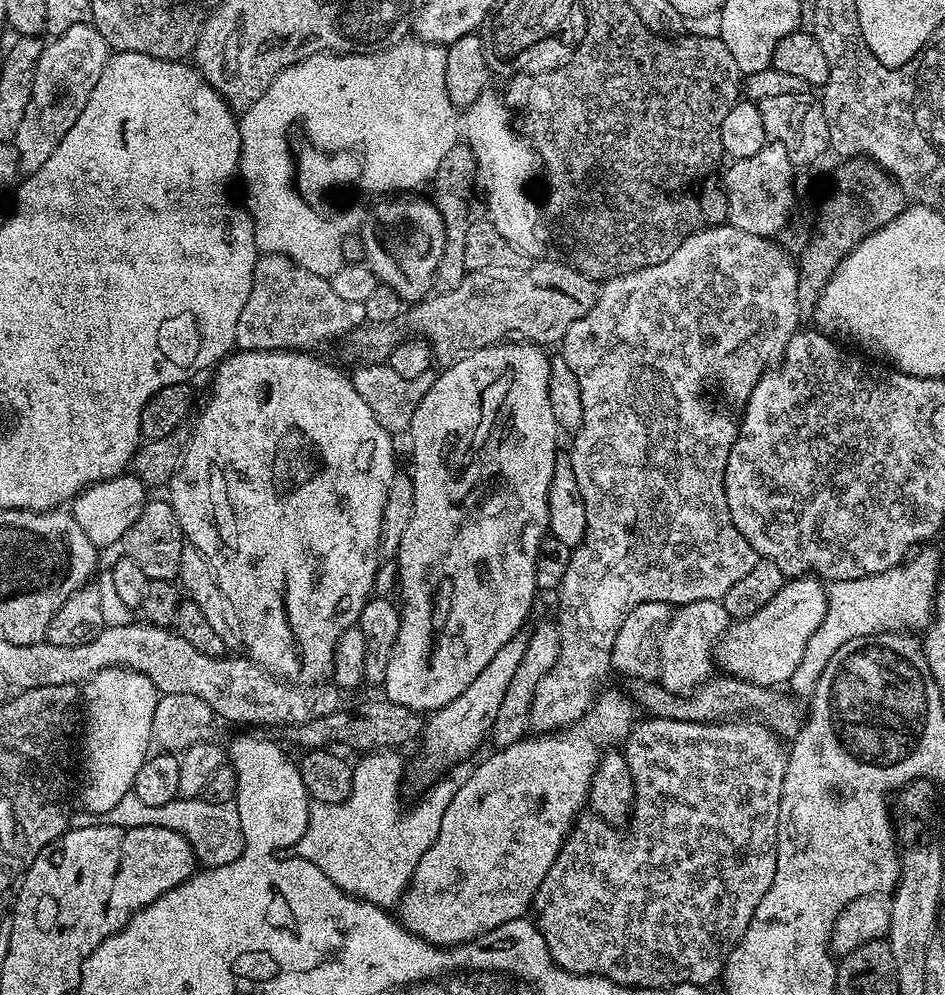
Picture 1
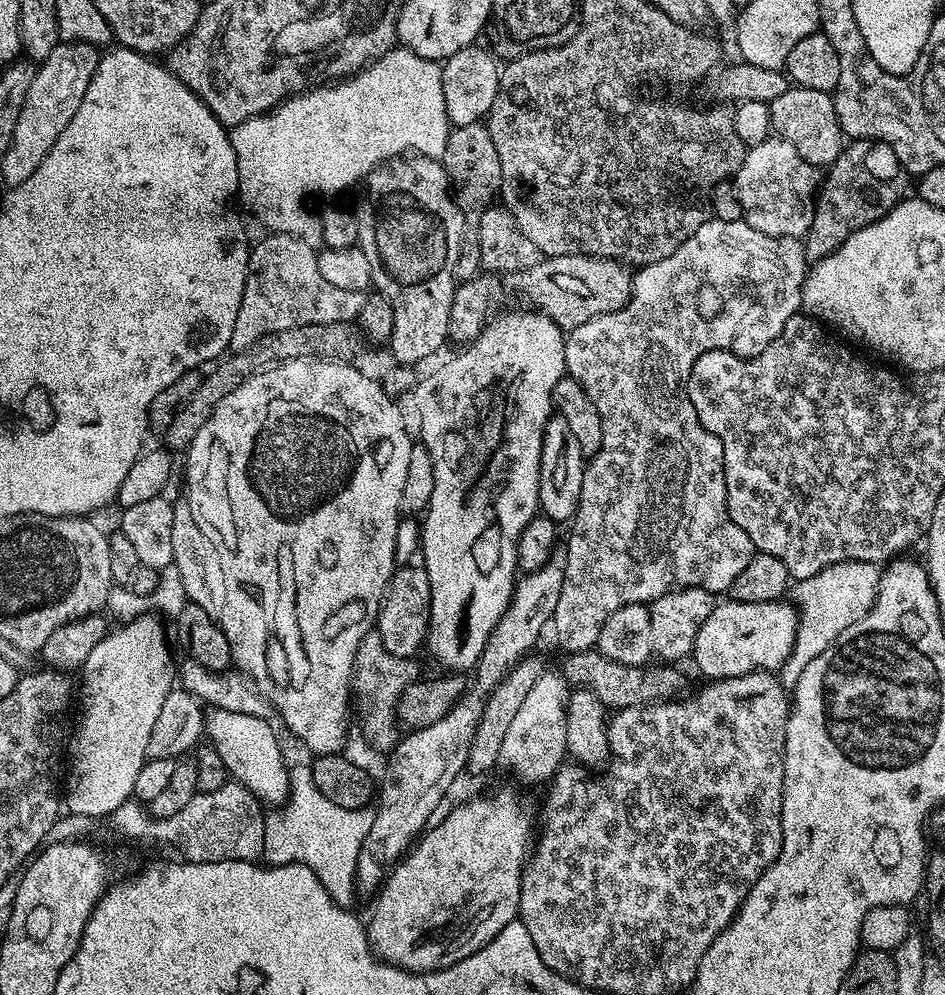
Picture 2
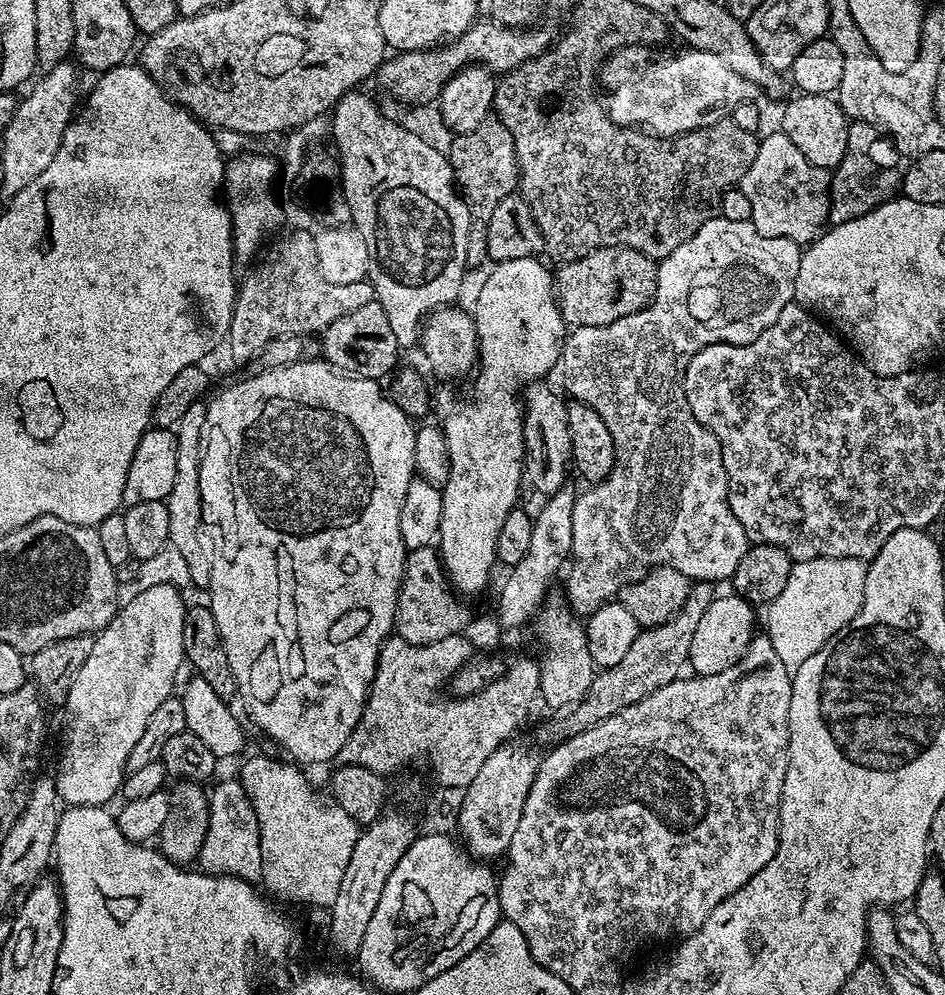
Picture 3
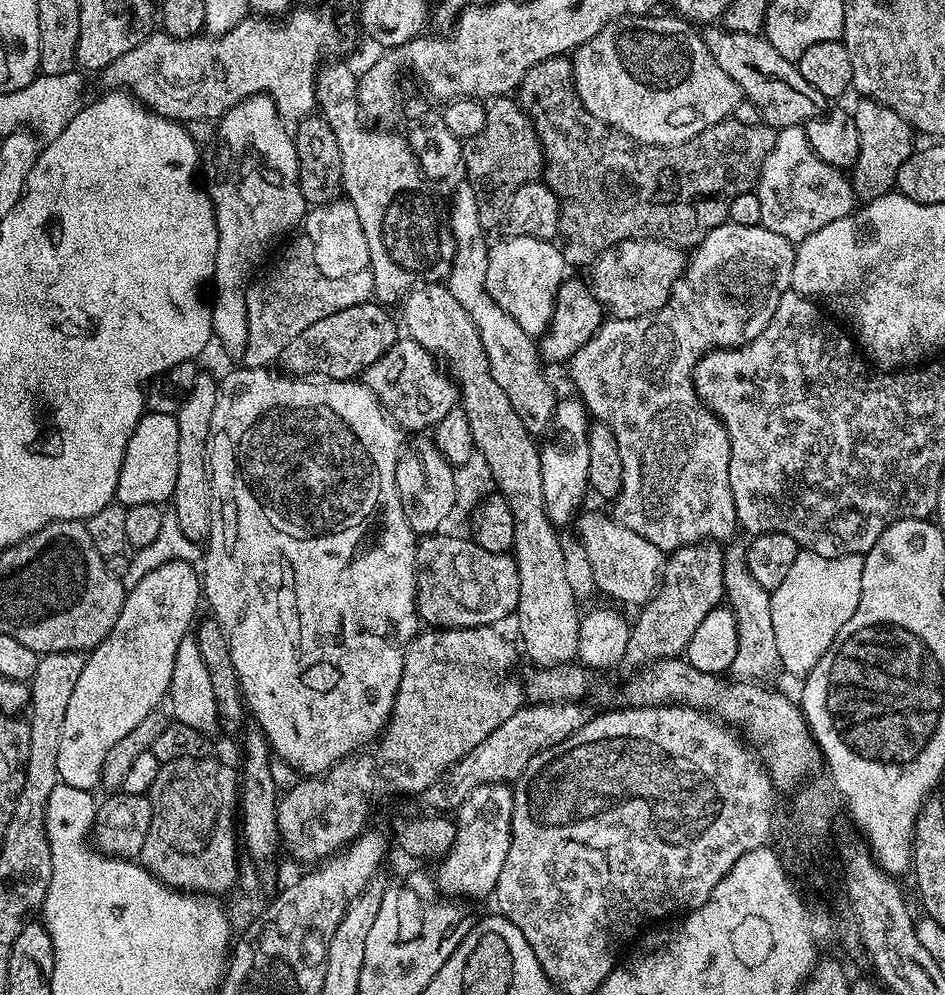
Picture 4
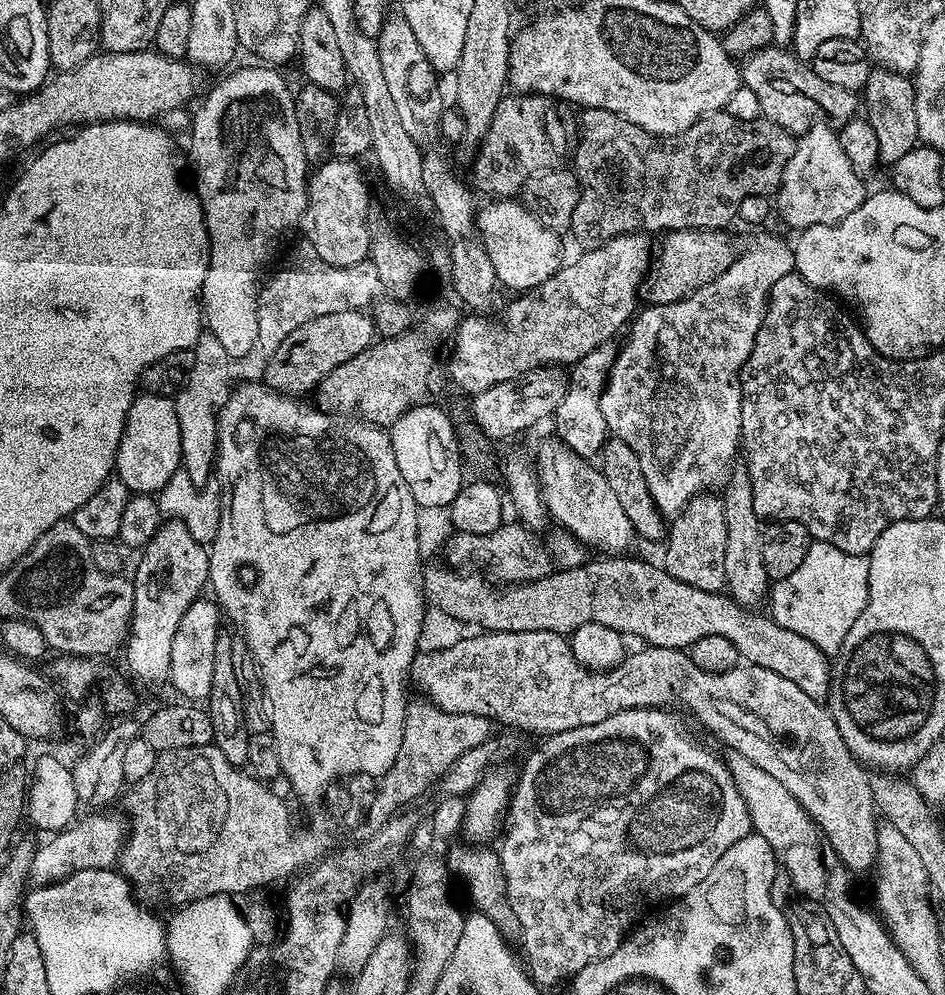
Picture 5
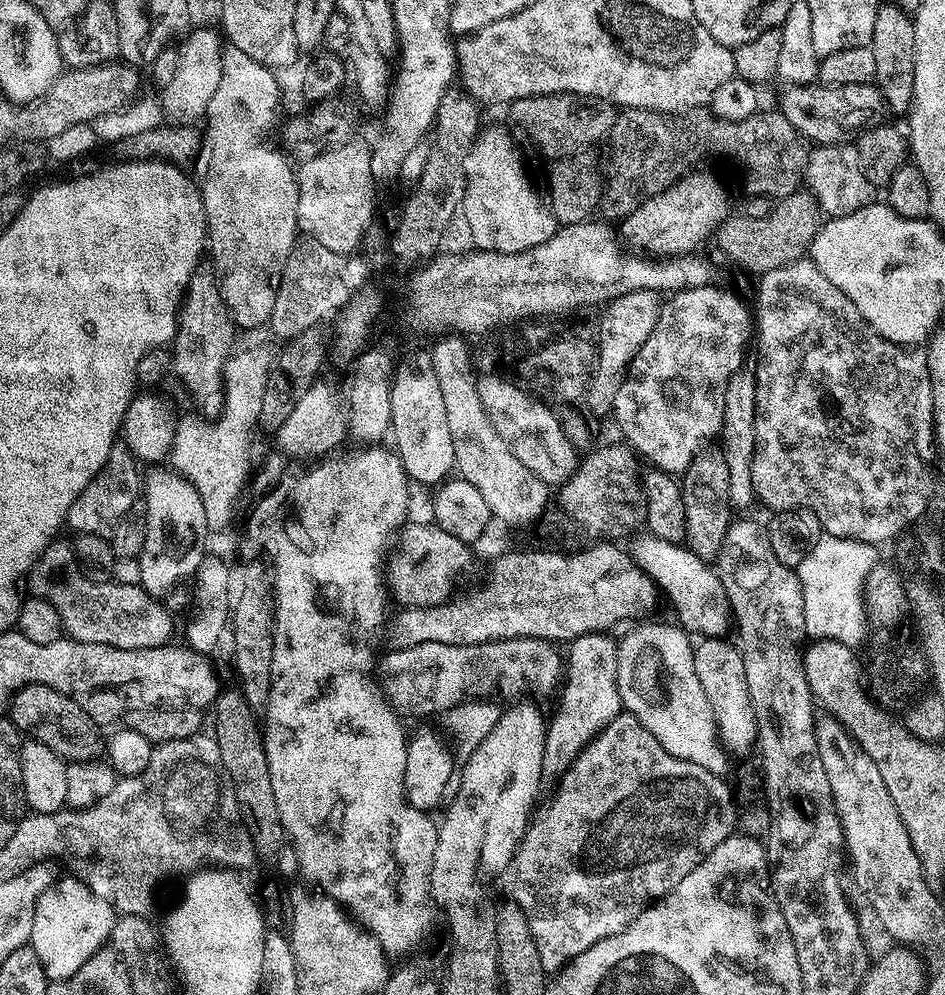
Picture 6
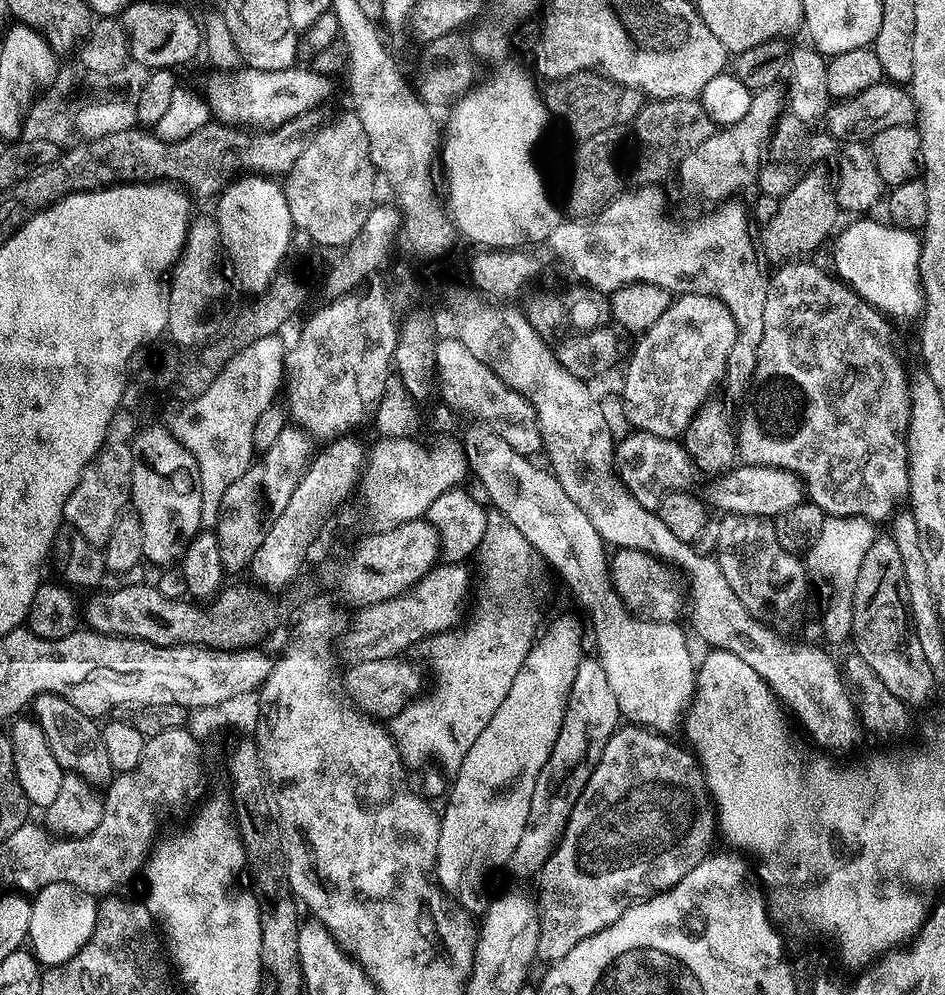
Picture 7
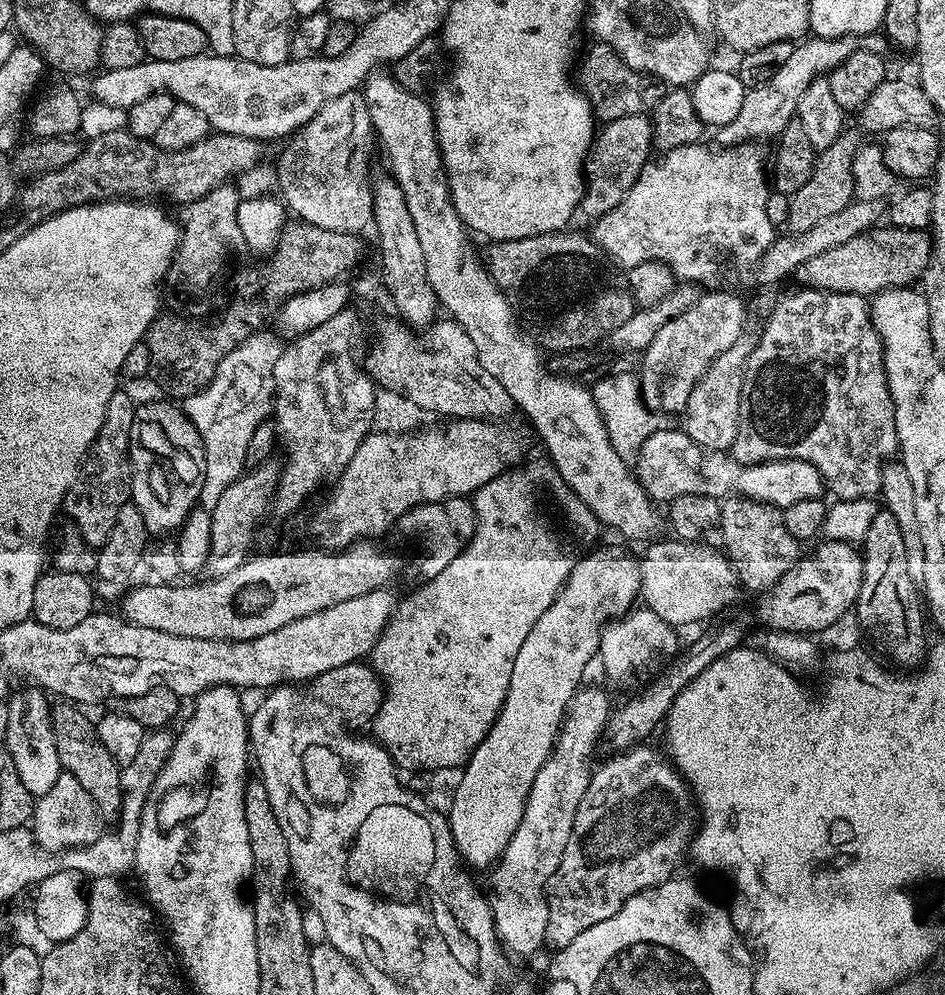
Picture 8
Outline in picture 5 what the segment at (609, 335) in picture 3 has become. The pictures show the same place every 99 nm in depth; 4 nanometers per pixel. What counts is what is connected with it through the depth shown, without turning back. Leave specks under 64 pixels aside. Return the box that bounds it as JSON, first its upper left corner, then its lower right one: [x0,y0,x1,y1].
[602,236,795,517]

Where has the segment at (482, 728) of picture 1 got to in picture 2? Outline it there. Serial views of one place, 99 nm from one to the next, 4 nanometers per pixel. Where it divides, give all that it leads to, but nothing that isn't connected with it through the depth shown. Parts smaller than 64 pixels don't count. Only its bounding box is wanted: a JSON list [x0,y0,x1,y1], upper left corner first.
[356,546,566,893]

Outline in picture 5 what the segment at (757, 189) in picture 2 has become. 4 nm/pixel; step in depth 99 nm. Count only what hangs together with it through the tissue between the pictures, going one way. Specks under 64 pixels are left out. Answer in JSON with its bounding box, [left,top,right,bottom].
[774,124,866,230]

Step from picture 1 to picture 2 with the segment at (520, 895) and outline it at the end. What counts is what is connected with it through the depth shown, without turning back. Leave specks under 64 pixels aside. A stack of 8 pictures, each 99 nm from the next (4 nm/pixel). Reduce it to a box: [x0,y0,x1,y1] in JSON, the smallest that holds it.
[366,796,534,972]

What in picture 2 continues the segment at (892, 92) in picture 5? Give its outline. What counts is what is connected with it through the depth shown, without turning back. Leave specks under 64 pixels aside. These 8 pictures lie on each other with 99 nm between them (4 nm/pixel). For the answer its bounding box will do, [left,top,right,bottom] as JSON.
[802,140,909,262]

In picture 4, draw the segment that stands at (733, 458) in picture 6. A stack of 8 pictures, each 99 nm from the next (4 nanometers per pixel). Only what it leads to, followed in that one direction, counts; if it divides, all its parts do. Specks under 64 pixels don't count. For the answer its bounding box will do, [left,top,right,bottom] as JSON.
[724,543,781,682]

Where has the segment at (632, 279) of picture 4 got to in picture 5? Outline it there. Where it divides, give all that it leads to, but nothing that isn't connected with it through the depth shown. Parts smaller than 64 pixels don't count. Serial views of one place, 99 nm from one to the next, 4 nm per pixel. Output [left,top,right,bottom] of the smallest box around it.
[646,228,734,305]

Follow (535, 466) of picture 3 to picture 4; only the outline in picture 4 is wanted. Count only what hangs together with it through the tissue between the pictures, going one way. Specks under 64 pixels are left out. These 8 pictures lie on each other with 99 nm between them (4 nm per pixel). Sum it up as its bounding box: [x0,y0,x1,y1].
[446,182,558,438]

